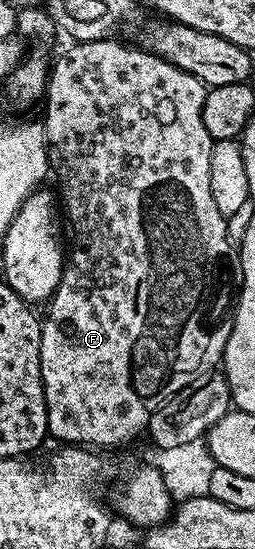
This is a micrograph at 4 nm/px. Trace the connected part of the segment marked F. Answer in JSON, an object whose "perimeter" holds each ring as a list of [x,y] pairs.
{"perimeter":[[[117,40],[70,44],[70,49],[57,62],[52,62],[43,96],[43,128],[49,167],[52,176],[57,176],[57,185],[61,188],[59,201],[67,222],[65,269],[61,272],[59,287],[48,302],[49,314],[41,321],[41,378],[45,388],[48,436],[69,447],[100,447],[102,450],[112,445],[121,445],[140,433],[142,436],[151,415],[164,401],[190,385],[198,384],[202,378],[214,372],[222,364],[227,339],[233,330],[233,322],[229,319],[225,319],[221,329],[213,329],[213,313],[209,310],[209,304],[213,301],[213,280],[217,272],[225,273],[232,265],[234,268],[235,245],[229,240],[227,218],[219,211],[219,207],[215,207],[215,195],[211,195],[209,172],[215,142],[207,127],[203,127],[203,103],[207,86],[195,79],[195,75],[167,63],[154,53],[148,53],[136,44],[124,45]]]}

